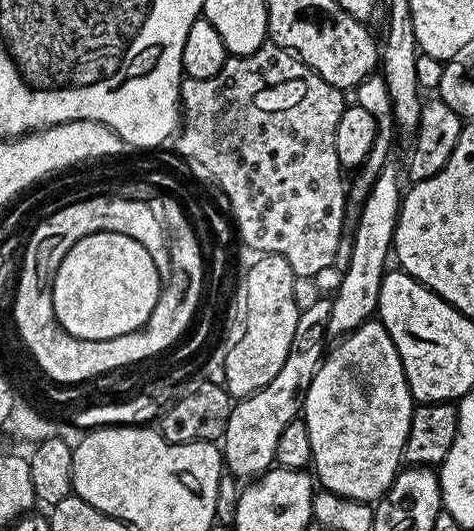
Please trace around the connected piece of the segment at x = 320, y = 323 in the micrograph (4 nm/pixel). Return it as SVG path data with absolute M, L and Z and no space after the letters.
M328 298L316 300L313 304L305 303L300 309L298 326L294 326L294 339L290 342L286 362L282 362L282 370L278 370L278 374L274 374L274 379L266 382L262 390L233 403L232 413L222 437L222 464L227 475L229 472L242 480L241 482L251 482L273 467L278 450L278 437L282 430L286 430L286 426L290 426L292 420L301 415L310 382L314 382L314 374L318 374L321 364L324 363L324 340L329 339L331 305L331 299Z

